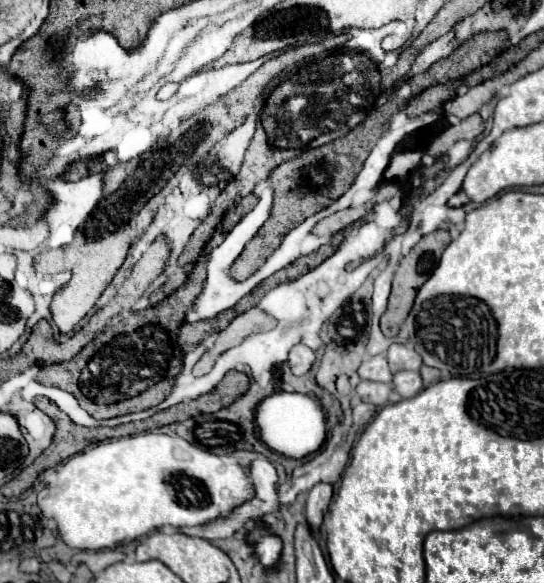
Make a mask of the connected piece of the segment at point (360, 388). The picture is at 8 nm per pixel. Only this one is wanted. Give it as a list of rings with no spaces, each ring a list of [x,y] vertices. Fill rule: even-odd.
[[[361,381],[361,383],[357,385],[357,395],[361,397],[361,401],[371,403],[371,405],[375,405],[375,407],[387,405],[389,393],[391,393],[391,385],[387,385],[387,383]]]

